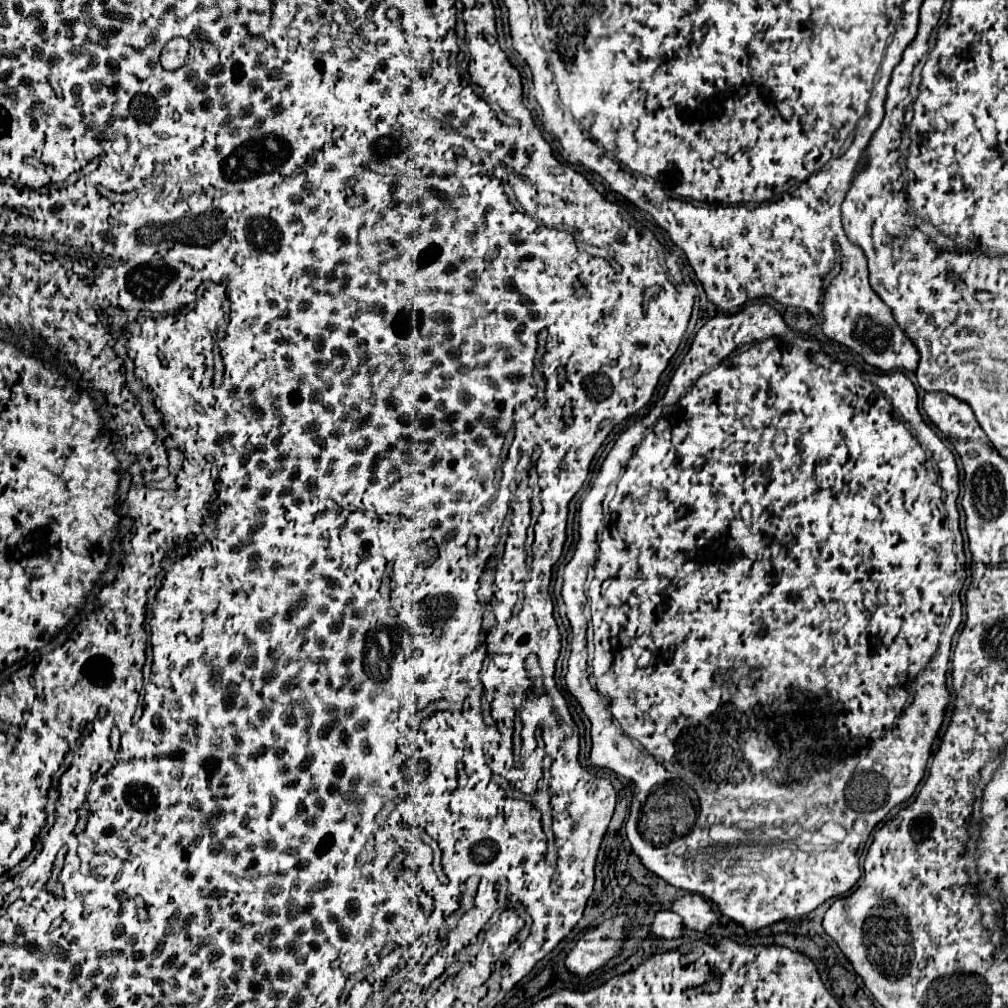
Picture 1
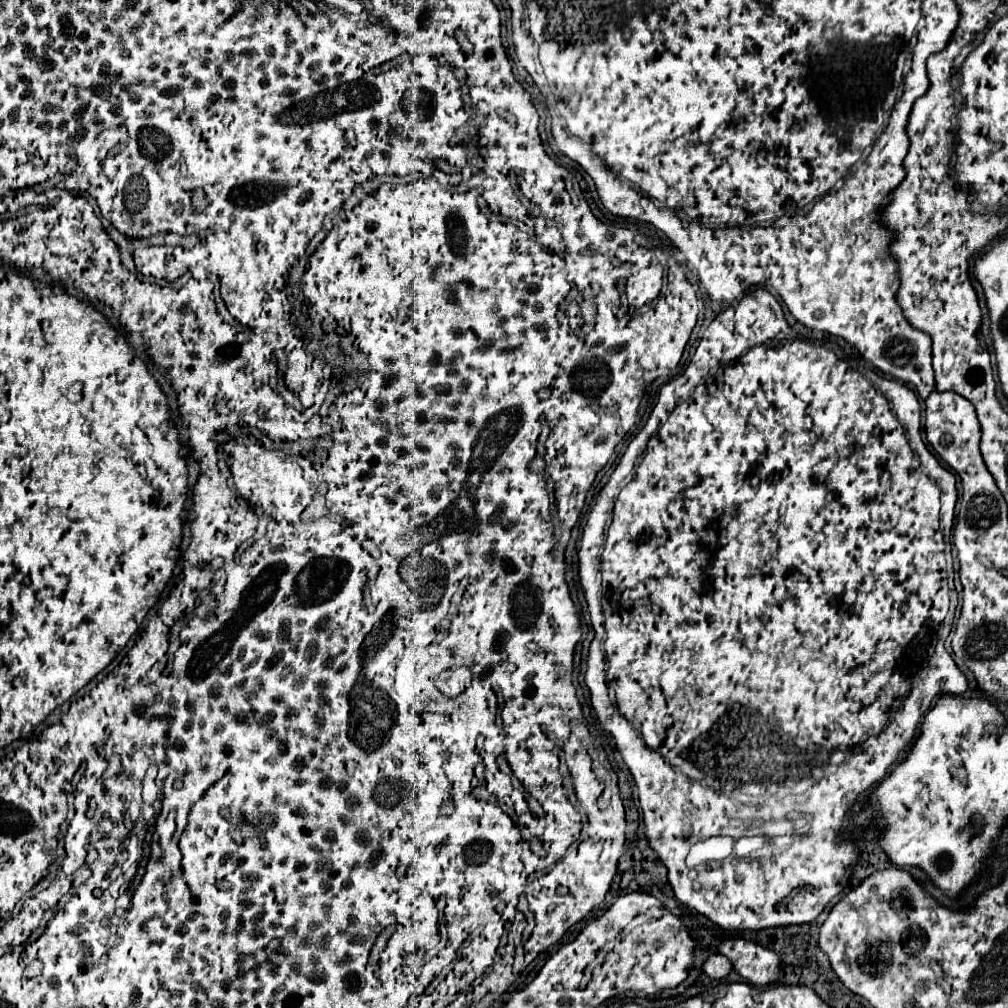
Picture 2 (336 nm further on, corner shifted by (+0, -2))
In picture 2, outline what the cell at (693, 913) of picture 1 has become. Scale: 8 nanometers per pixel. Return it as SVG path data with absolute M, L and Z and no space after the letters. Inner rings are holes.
M722 940L718 944L718 952L724 954L732 962L734 970L754 986L766 986L778 980L778 956L758 942Z

